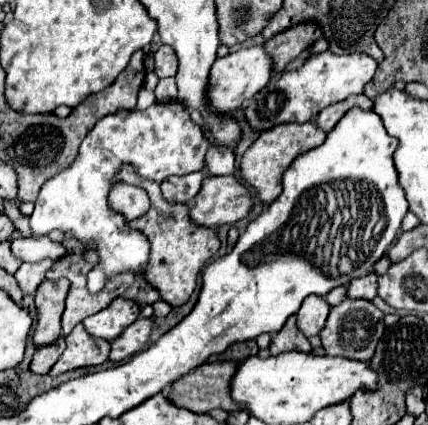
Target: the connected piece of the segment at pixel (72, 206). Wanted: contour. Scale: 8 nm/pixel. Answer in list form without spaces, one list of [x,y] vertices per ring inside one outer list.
[[[180,101],[154,103],[144,111],[118,111],[114,115],[106,115],[82,141],[74,165],[48,179],[48,183],[40,189],[30,217],[30,229],[34,235],[48,235],[54,229],[70,229],[74,239],[82,243],[96,243],[100,261],[88,273],[88,289],[92,293],[100,291],[108,277],[124,271],[132,271],[140,279],[140,287],[146,287],[148,283],[142,271],[148,263],[150,243],[138,231],[128,229],[124,217],[116,215],[108,207],[106,195],[114,185],[112,179],[126,163],[134,165],[140,177],[156,183],[162,183],[172,175],[202,171],[208,145],[210,143],[202,129],[190,119],[190,113]]]

